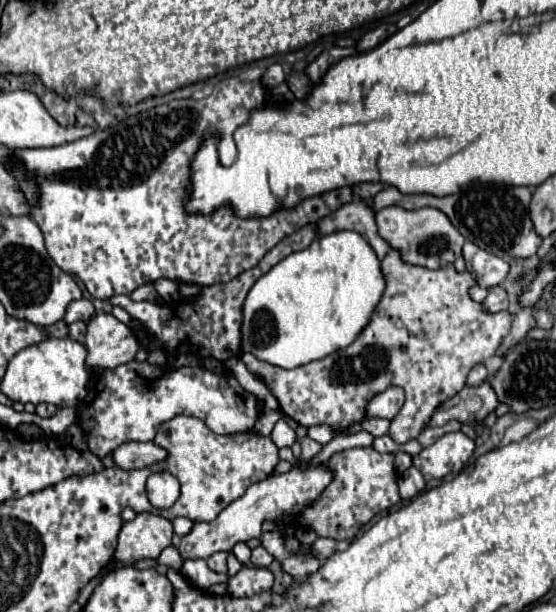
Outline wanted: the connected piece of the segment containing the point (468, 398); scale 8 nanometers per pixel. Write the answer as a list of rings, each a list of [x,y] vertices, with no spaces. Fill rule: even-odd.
[[[487,379],[477,387],[463,387],[455,397],[441,403],[441,407],[437,407],[437,411],[433,413],[429,425],[441,427],[451,419],[461,423],[481,421],[485,415],[495,411],[495,407],[497,407],[497,397],[493,395],[493,389],[489,387]]]

